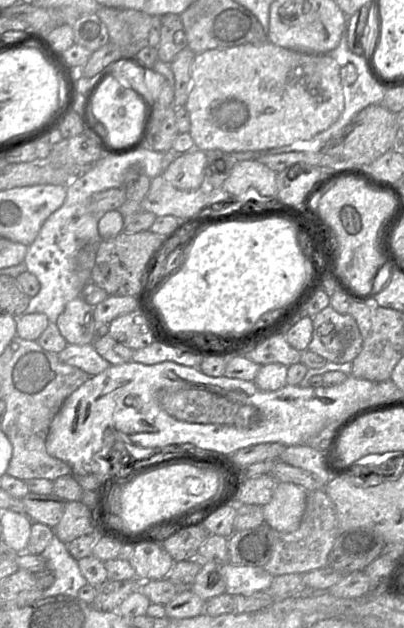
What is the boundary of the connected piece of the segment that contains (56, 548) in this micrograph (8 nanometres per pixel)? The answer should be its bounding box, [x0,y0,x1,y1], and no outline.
[41,535,88,598]

